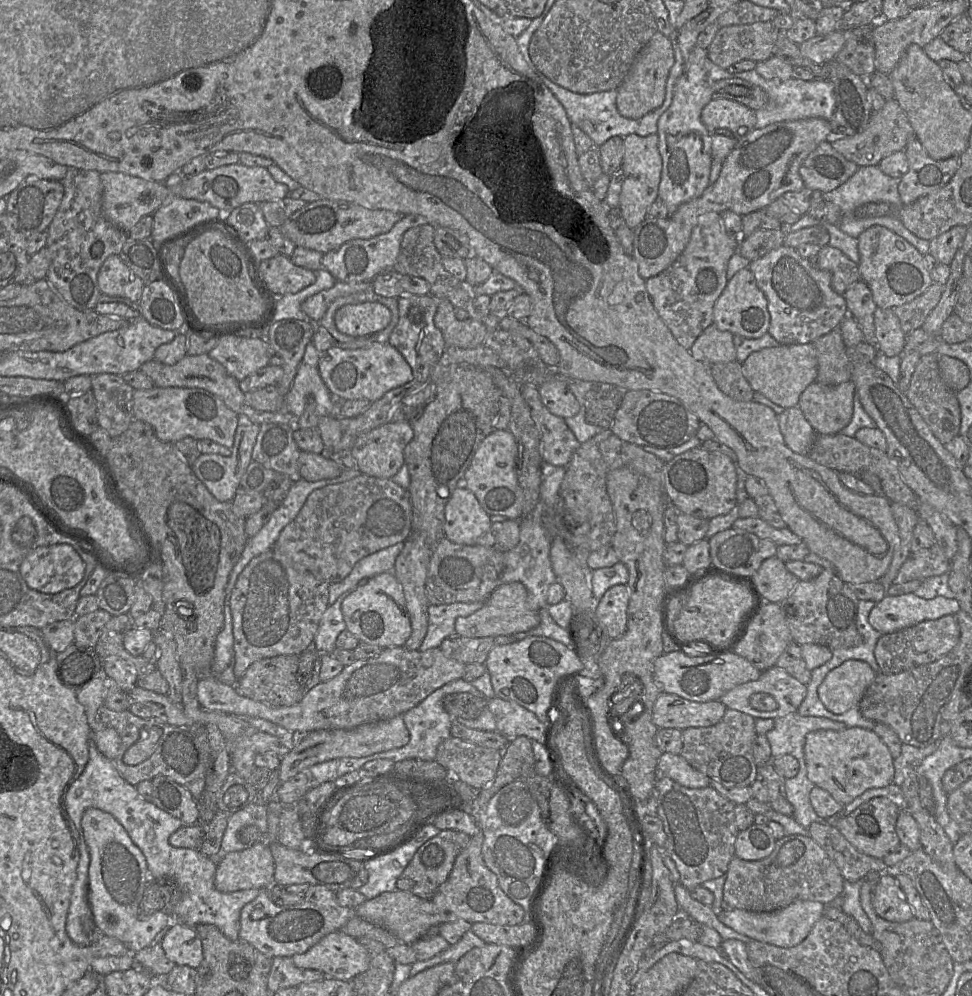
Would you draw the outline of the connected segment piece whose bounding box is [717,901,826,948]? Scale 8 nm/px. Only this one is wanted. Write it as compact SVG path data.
M796 901L772 912L734 909L722 910L717 915L723 924L751 939L782 948L791 948L800 944L808 936L815 923L824 916L825 906L817 901Z

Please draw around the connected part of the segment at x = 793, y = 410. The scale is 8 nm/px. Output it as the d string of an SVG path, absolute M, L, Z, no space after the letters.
M798 406L786 408L778 415L778 423L786 445L798 454L807 455L817 432L802 410Z

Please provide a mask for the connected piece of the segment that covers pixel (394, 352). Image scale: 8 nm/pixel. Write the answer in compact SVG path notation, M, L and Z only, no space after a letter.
M380 342L357 349L329 348L320 352L318 369L331 394L346 400L367 399L374 402L391 389L413 379L412 368L404 356L391 344Z

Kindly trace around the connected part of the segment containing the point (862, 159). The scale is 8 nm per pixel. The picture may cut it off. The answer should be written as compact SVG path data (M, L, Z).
M895 99L885 101L882 109L870 115L867 126L858 134L831 138L831 146L847 160L859 167L879 165L880 161L897 151L905 151L909 140L916 137L909 120Z

